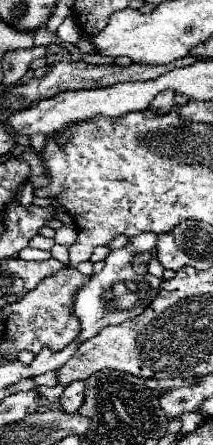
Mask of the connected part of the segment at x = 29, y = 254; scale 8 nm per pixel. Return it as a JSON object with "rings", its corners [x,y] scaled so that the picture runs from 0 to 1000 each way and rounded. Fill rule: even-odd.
{"rings":[[[127,553],[80,571],[80,580],[99,580],[99,584],[221,584],[221,580],[239,580],[239,571],[211,562],[164,562],[164,557]]]}

